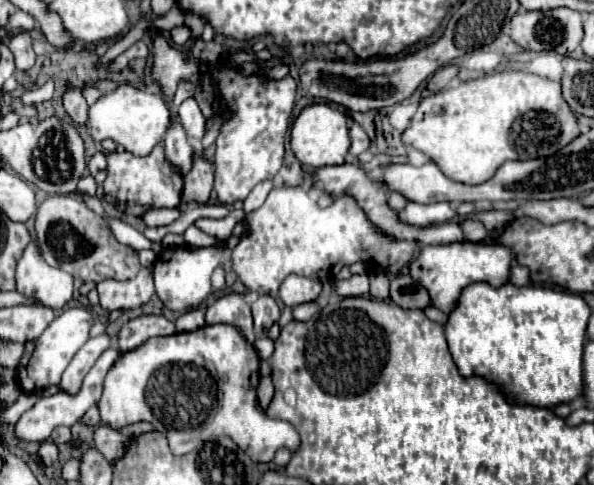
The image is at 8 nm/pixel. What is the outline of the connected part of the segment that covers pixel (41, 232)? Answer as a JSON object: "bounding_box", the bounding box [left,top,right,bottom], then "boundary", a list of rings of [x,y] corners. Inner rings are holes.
{"bounding_box":[35,194,141,282],"boundary":[[[77,194],[49,196],[43,200],[35,212],[35,232],[45,262],[69,272],[73,278],[83,282],[101,282],[109,278],[129,280],[135,278],[141,268],[137,252],[119,244],[115,236],[103,226],[103,216],[89,210]]]}

